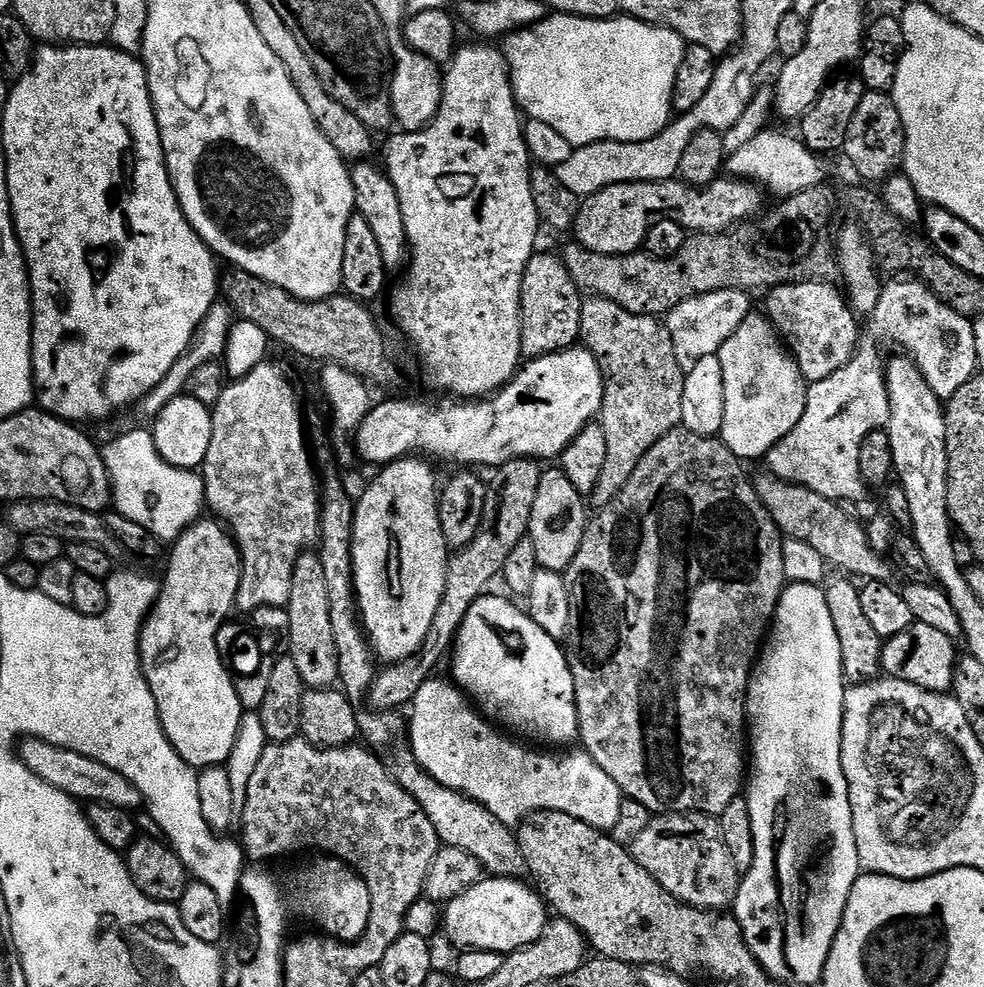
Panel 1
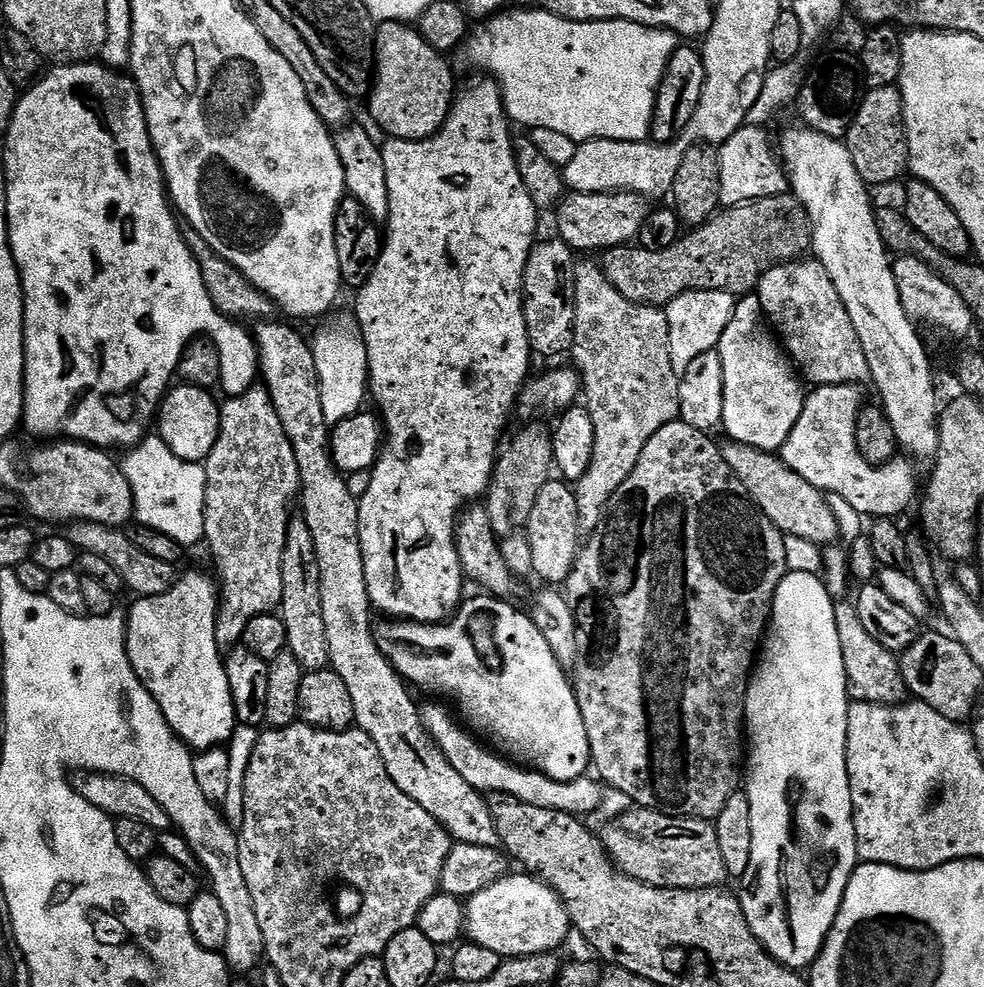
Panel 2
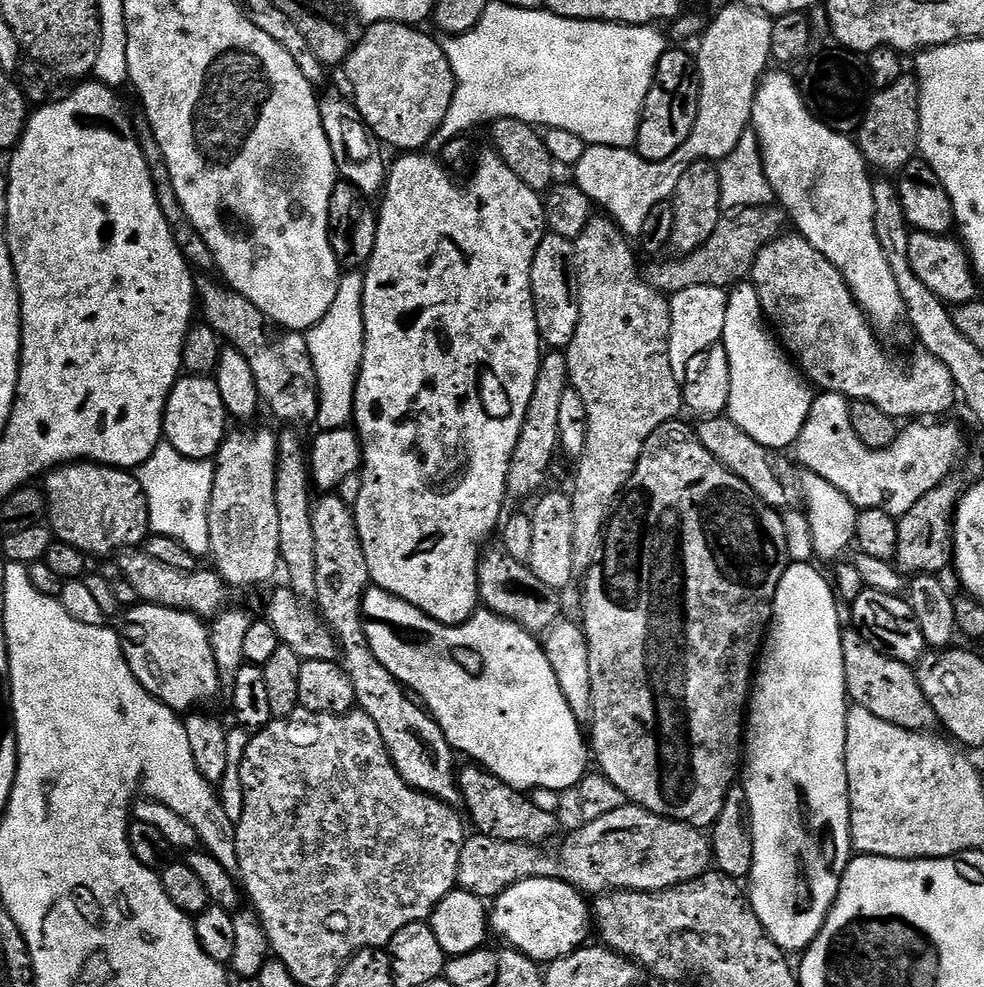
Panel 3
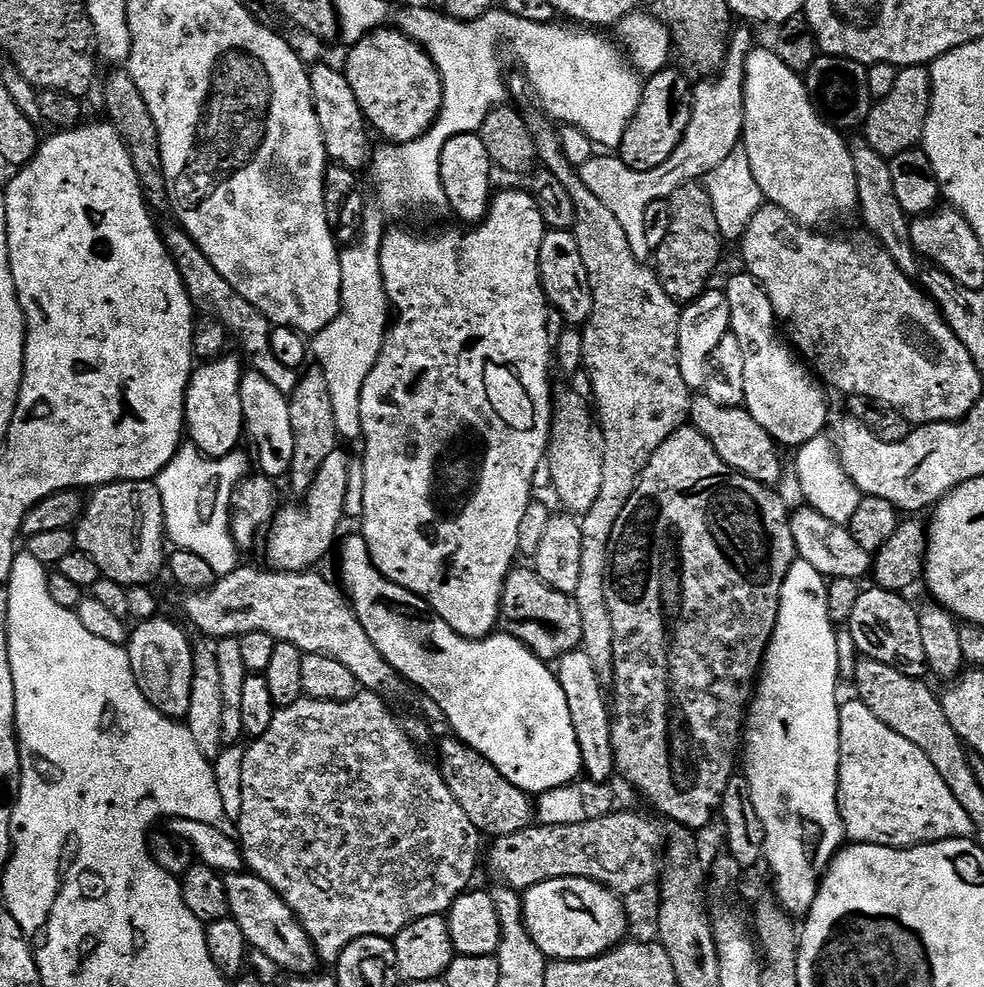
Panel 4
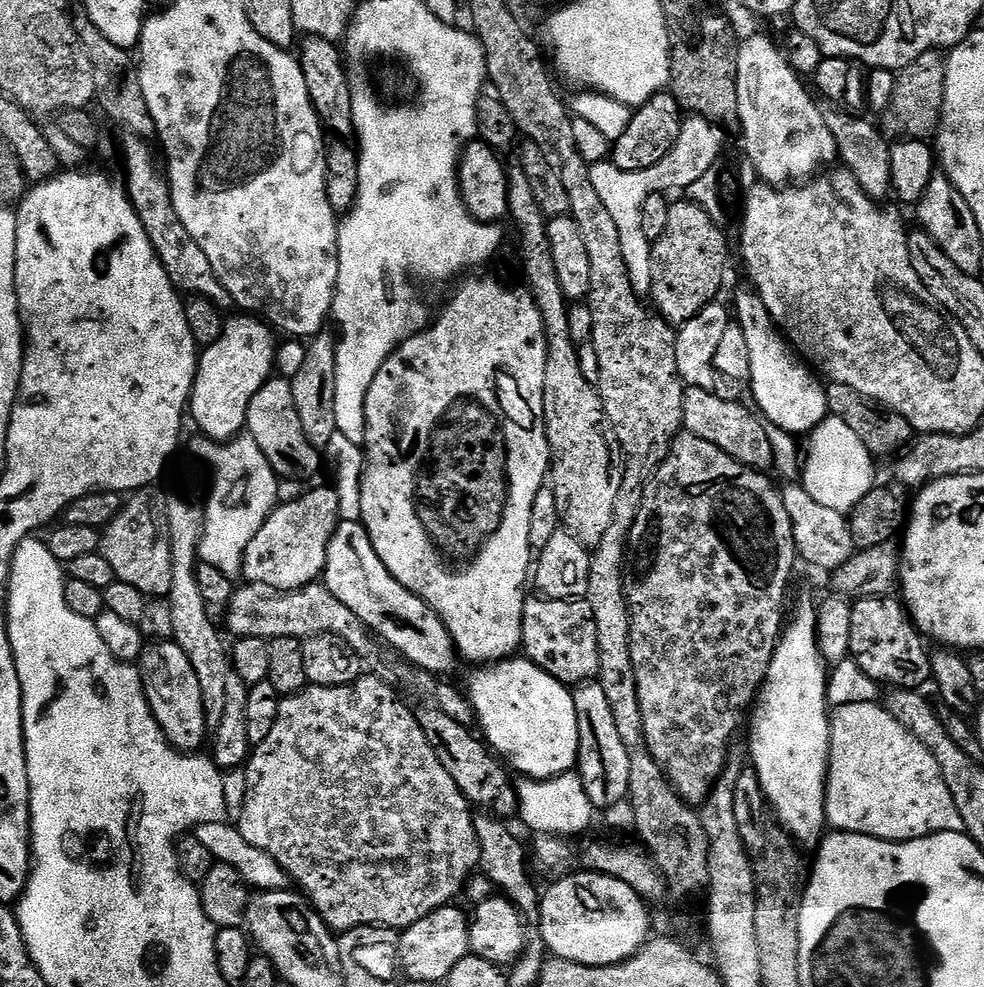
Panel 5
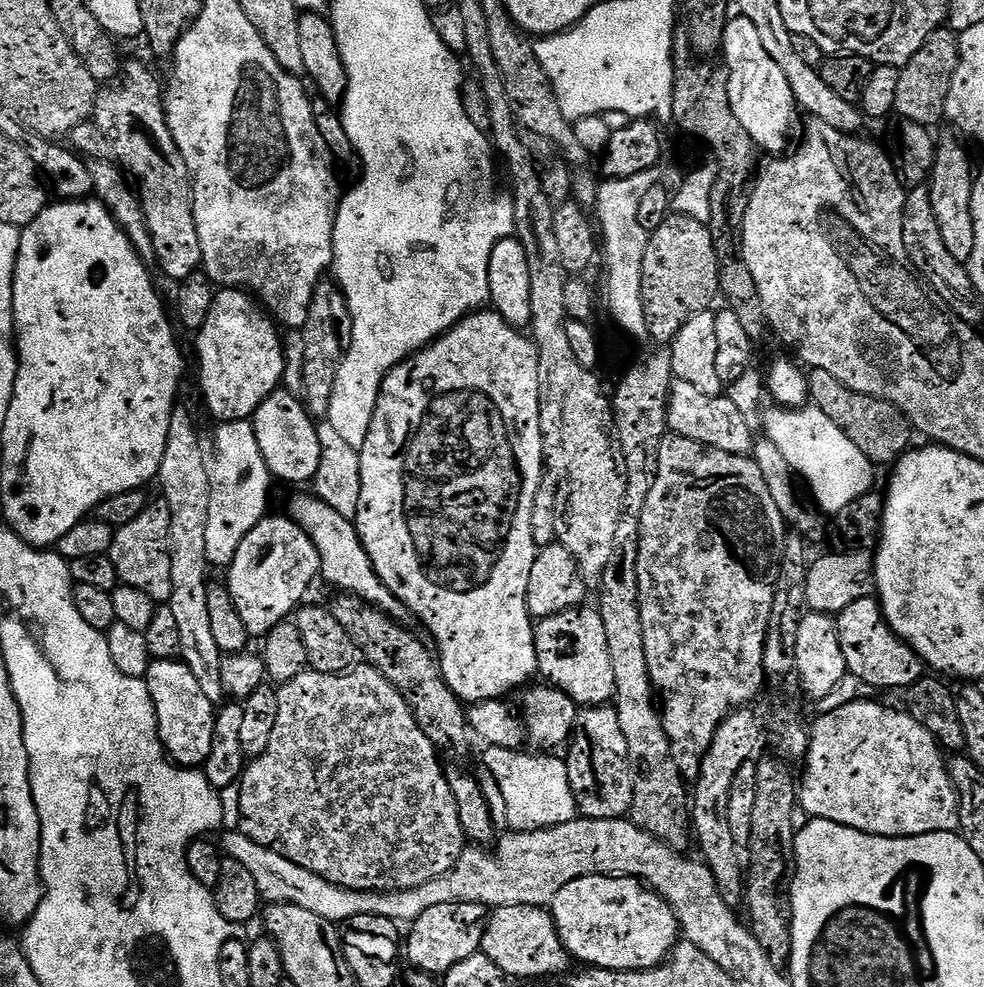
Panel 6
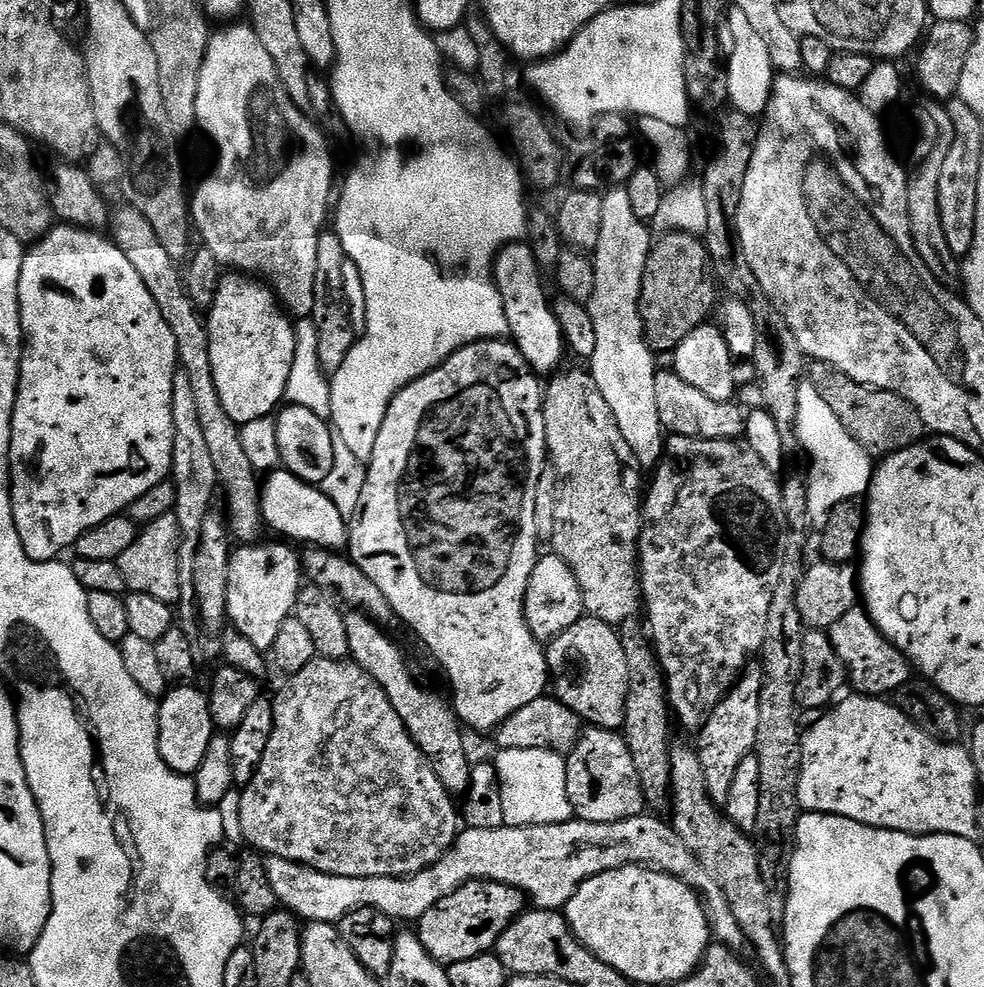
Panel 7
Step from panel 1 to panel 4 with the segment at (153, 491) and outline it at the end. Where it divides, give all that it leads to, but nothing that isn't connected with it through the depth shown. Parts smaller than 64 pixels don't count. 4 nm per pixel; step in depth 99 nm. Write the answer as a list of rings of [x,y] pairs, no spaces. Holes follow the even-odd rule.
[[[188,442],[177,451],[172,461],[158,473],[154,483],[160,495],[160,505],[164,507],[164,531],[167,539],[171,543],[173,540],[179,551],[198,554],[198,558],[206,558],[206,562],[210,562],[212,568],[231,570],[237,567],[238,560],[224,553],[225,541],[218,534],[214,534],[214,521],[217,519],[218,509],[212,504],[212,496],[221,494],[222,488],[218,484],[221,484],[224,478],[221,472],[216,472],[216,468],[220,468],[220,458],[205,458],[195,444]]]

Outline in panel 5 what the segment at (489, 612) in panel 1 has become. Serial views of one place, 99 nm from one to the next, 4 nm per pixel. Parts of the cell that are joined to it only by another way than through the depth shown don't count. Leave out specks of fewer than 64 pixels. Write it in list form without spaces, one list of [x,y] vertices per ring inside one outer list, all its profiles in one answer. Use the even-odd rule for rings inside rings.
[[[360,520],[337,523],[336,533],[330,538],[322,583],[342,606],[350,606],[369,632],[397,648],[407,663],[426,673],[443,674],[455,670],[458,653],[446,626],[426,601],[406,590],[406,586],[399,584],[390,570],[386,570]],[[509,658],[480,666],[468,680],[467,703],[471,711],[476,711],[479,731],[489,749],[513,773],[521,772],[521,777],[530,780],[548,780],[551,776],[561,776],[577,767],[580,754],[580,719],[574,710],[574,698],[569,685],[555,680],[546,670],[533,664],[527,658]]]

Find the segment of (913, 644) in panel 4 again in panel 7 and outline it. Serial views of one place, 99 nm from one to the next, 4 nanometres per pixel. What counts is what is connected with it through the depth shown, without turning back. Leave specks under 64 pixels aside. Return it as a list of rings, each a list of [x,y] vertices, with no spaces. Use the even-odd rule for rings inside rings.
[[[863,607],[851,608],[834,626],[827,629],[828,641],[838,658],[848,671],[847,683],[852,684],[861,696],[887,697],[894,694],[903,684],[913,679],[914,669],[908,659],[899,652],[893,644],[880,633],[876,623],[870,619]]]

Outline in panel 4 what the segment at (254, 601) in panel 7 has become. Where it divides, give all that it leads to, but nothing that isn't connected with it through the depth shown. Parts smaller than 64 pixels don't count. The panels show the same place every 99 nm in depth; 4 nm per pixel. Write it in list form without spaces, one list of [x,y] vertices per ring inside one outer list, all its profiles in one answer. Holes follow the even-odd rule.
[[[333,450],[328,453],[320,462],[319,468],[316,470],[316,476],[312,479],[312,484],[308,487],[304,508],[284,508],[281,507],[277,511],[271,525],[268,536],[268,564],[269,569],[277,572],[306,572],[317,567],[316,563],[327,554],[333,551],[334,545],[337,543],[338,535],[336,531],[340,528],[340,519],[345,519],[344,499],[346,498],[348,467],[350,465],[350,457],[340,452],[341,450]]]

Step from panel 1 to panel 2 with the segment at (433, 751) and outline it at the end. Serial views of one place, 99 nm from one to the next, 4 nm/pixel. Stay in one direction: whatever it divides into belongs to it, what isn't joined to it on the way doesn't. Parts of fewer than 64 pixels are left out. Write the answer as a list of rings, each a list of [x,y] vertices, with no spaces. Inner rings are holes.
[[[440,702],[423,705],[422,715],[426,730],[432,735],[432,741],[440,747],[442,754],[482,794],[499,794],[501,796],[513,796],[522,802],[530,802],[530,806],[542,806],[559,812],[570,812],[581,818],[595,810],[602,795],[602,788],[595,779],[581,778],[570,782],[558,782],[550,778],[544,772],[537,772],[527,766],[521,766],[503,755],[497,754],[491,747],[479,744],[477,737],[455,715],[451,716],[445,705]]]

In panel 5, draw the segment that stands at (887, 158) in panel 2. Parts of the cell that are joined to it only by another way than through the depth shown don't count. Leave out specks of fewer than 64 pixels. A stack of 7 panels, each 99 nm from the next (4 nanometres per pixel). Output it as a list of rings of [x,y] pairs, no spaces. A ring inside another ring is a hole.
[[[933,50],[914,58],[910,66],[899,69],[894,82],[894,98],[887,112],[883,113],[883,127],[889,133],[897,132],[897,137],[920,142],[931,137],[940,126],[940,111],[944,108],[946,90],[946,60],[939,51]]]

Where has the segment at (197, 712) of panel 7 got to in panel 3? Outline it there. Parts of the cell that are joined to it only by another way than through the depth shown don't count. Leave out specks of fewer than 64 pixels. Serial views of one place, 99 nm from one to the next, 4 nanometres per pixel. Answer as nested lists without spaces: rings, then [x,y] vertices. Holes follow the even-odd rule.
[[[143,602],[129,607],[123,613],[124,628],[119,629],[120,645],[126,662],[138,678],[138,682],[155,700],[163,702],[167,708],[178,714],[188,714],[195,704],[204,704],[221,695],[218,666],[214,662],[214,650],[210,646],[210,628],[201,617],[193,612],[183,612],[177,608],[154,606]]]

